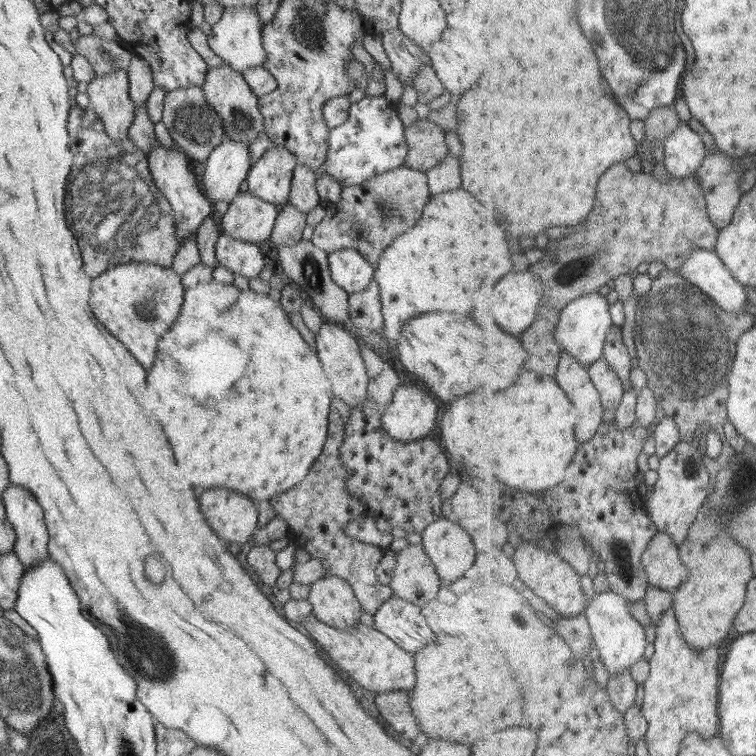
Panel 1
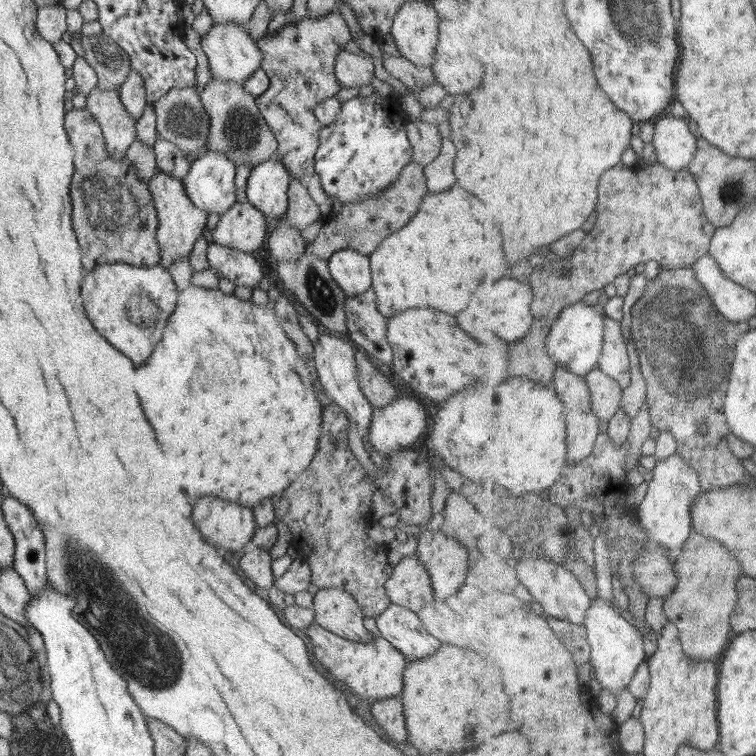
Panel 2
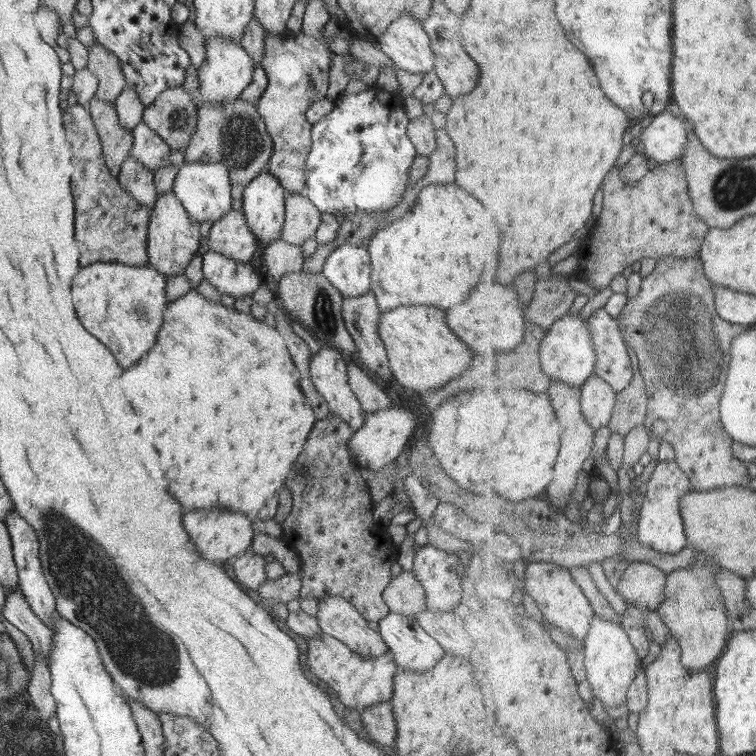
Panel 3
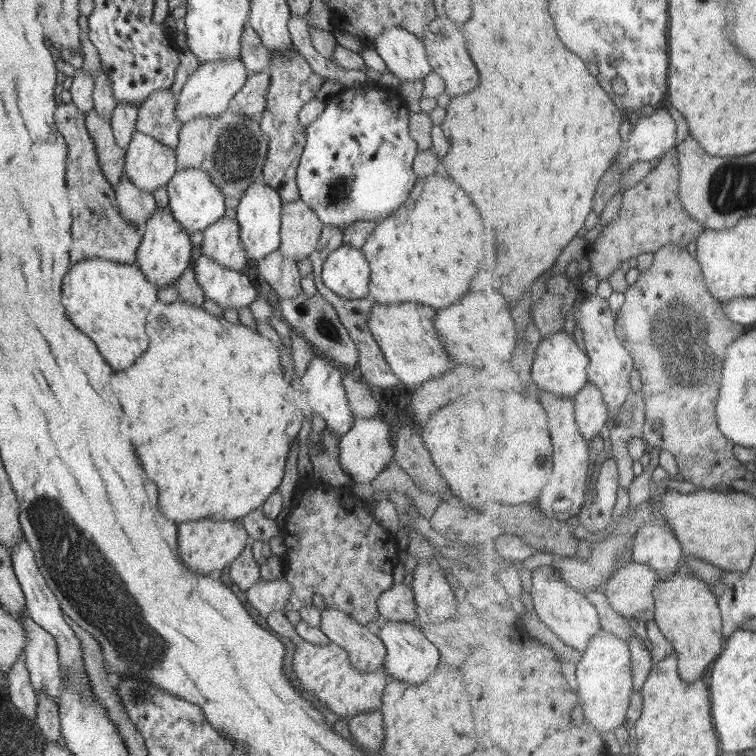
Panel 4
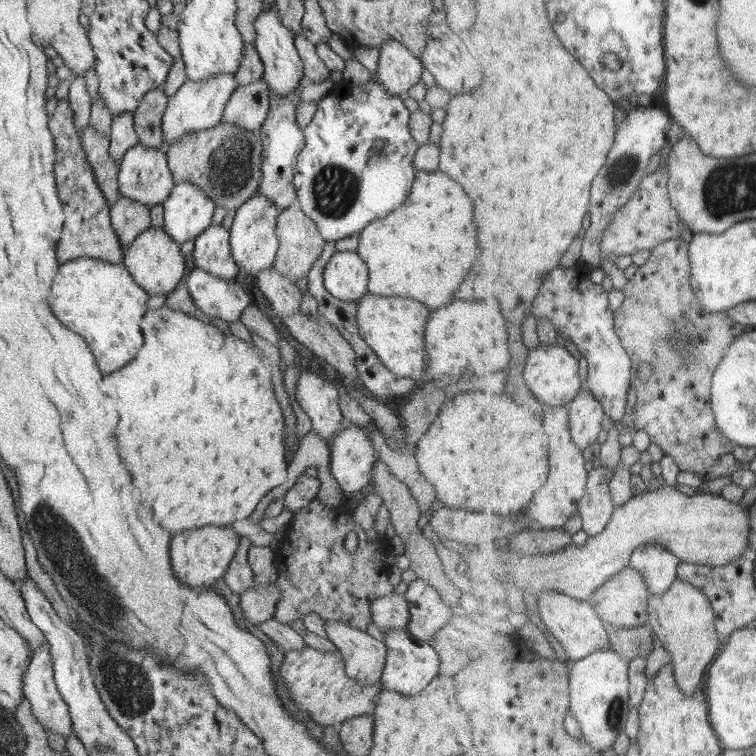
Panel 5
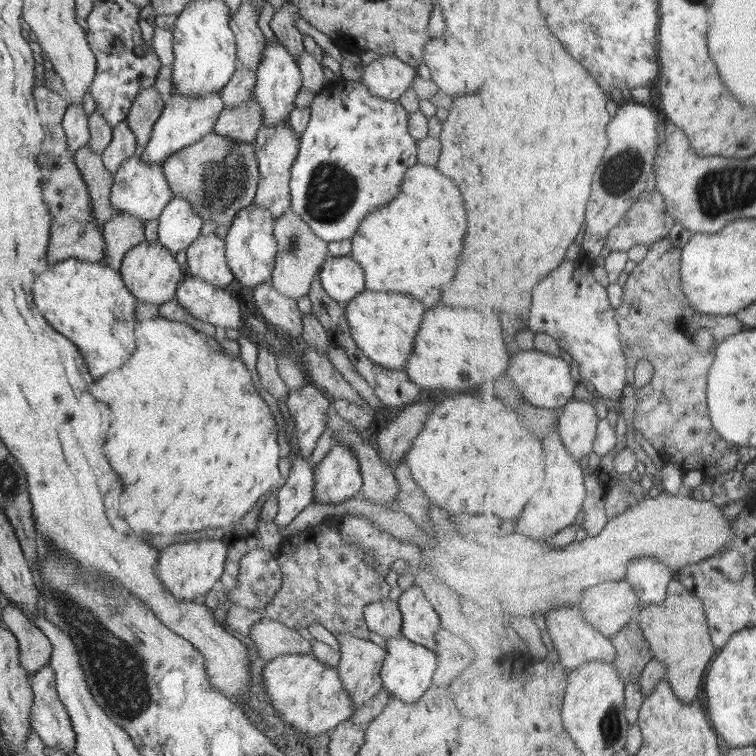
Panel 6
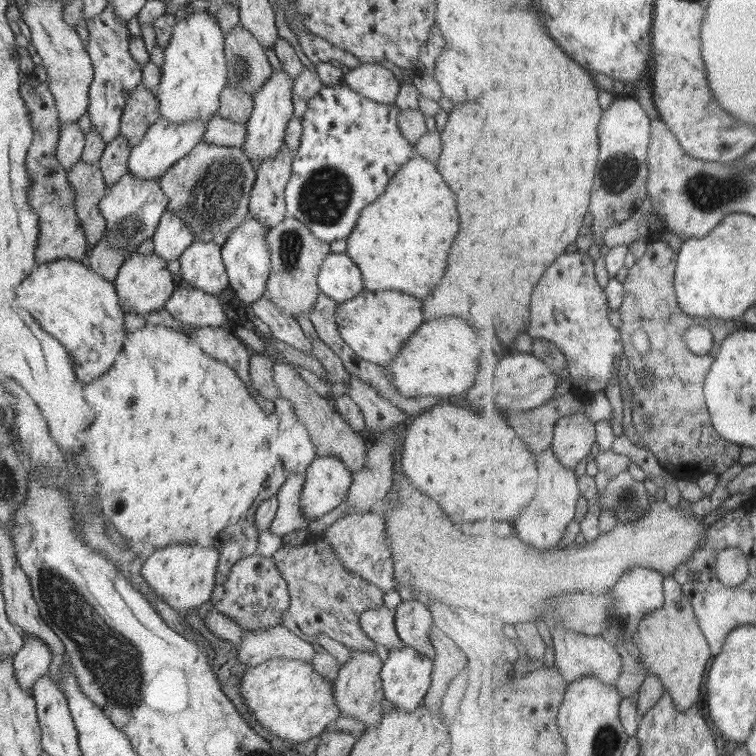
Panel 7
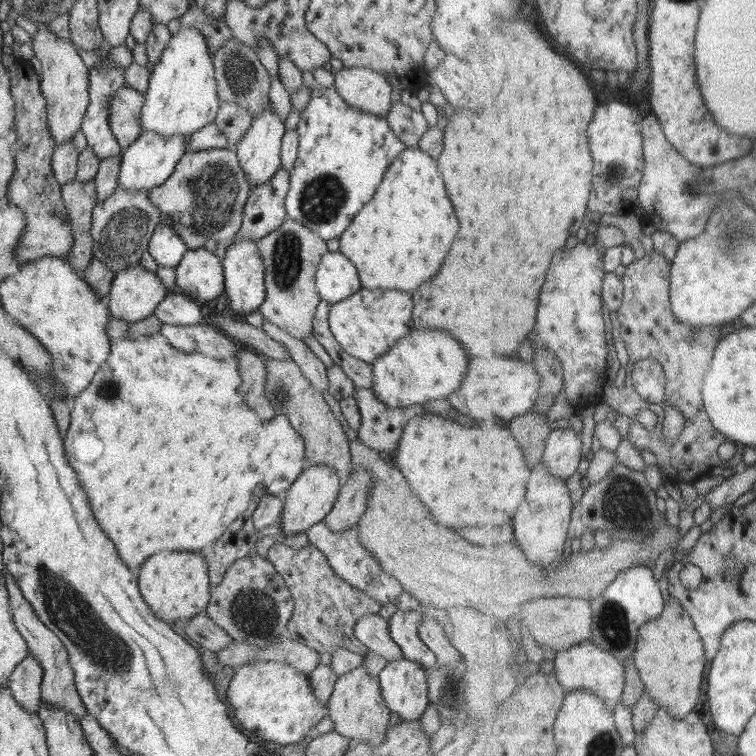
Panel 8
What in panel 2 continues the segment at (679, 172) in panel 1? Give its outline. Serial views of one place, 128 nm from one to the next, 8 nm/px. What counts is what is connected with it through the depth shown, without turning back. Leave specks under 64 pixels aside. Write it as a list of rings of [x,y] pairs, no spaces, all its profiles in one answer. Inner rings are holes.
[[[661,118],[655,128],[653,144],[658,160],[674,170],[689,169],[700,149],[700,134],[694,134],[688,118]]]

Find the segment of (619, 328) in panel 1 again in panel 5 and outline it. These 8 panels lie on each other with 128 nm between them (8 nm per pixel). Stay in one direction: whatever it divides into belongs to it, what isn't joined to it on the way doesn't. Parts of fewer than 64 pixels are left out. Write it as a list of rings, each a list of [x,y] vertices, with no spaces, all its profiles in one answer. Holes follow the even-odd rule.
[[[580,262],[575,268],[558,267],[547,277],[542,288],[542,294],[536,299],[534,314],[538,319],[550,317],[562,331],[562,337],[569,336],[578,346],[582,354],[590,363],[587,386],[588,390],[597,394],[597,397],[605,404],[609,416],[614,421],[621,421],[628,414],[630,406],[630,392],[632,392],[632,378],[634,378],[634,359],[626,348],[620,333],[618,332],[618,311],[611,303],[611,292],[601,284],[592,282],[589,275],[593,266]]]

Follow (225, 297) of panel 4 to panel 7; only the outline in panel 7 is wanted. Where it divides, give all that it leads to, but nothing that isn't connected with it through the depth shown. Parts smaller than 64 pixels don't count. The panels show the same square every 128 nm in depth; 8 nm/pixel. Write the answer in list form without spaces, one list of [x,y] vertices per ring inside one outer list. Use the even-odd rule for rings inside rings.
[[[188,285],[176,287],[164,309],[176,320],[194,327],[220,327],[228,322],[217,295]]]

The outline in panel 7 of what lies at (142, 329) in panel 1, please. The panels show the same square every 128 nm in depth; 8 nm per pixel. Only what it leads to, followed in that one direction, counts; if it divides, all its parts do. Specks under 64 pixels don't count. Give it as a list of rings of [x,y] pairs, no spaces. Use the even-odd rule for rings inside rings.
[[[58,259],[52,262],[37,265],[38,270],[32,272],[18,288],[16,296],[18,302],[30,310],[40,326],[50,332],[60,344],[69,352],[73,360],[74,370],[78,382],[83,384],[92,383],[102,376],[113,364],[117,356],[122,352],[127,335],[125,328],[125,310],[118,298],[117,288],[114,282],[106,280],[91,269],[86,262],[74,259]]]

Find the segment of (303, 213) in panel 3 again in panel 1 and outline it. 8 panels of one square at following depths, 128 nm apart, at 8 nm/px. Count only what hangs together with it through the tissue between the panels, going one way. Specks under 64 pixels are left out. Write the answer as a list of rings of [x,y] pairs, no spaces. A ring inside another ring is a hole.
[[[308,166],[294,168],[288,204],[294,205],[300,212],[306,214],[319,204],[316,193],[316,174]]]

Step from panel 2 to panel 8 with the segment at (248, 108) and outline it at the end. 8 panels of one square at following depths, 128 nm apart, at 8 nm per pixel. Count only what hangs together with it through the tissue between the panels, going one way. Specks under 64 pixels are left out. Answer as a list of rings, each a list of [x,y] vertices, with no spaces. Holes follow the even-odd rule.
[[[216,148],[184,153],[174,173],[164,184],[150,190],[149,197],[161,210],[161,222],[176,231],[187,250],[196,250],[204,247],[206,240],[220,243],[234,239],[234,235],[241,229],[244,207],[251,190],[252,185],[248,184],[246,174],[240,168],[237,152],[228,148]]]

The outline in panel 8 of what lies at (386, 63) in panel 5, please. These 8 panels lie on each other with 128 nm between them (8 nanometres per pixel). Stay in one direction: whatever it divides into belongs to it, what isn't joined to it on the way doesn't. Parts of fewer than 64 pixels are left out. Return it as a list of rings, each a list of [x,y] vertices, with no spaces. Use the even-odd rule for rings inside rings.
[[[344,67],[335,71],[333,85],[348,106],[362,112],[386,116],[394,103],[390,81],[371,68]]]

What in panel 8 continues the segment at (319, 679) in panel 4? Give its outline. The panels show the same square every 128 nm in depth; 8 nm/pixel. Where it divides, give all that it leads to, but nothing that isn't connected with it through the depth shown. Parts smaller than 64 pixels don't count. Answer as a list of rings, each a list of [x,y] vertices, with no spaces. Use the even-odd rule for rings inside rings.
[[[260,660],[236,667],[227,696],[244,733],[281,745],[294,744],[304,739],[329,714],[329,708],[314,694],[309,677],[288,660]]]

